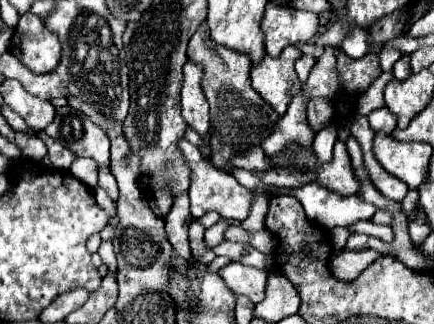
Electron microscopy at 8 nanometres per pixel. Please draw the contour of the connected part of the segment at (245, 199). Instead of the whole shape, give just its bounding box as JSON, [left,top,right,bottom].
[182,140,254,222]

